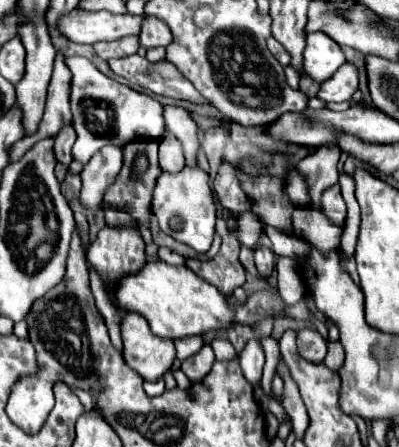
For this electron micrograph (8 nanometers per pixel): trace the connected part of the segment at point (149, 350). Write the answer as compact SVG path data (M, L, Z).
M124 313L120 331L124 345L122 357L144 381L158 381L166 371L170 371L176 359L174 343L152 335L144 317Z

